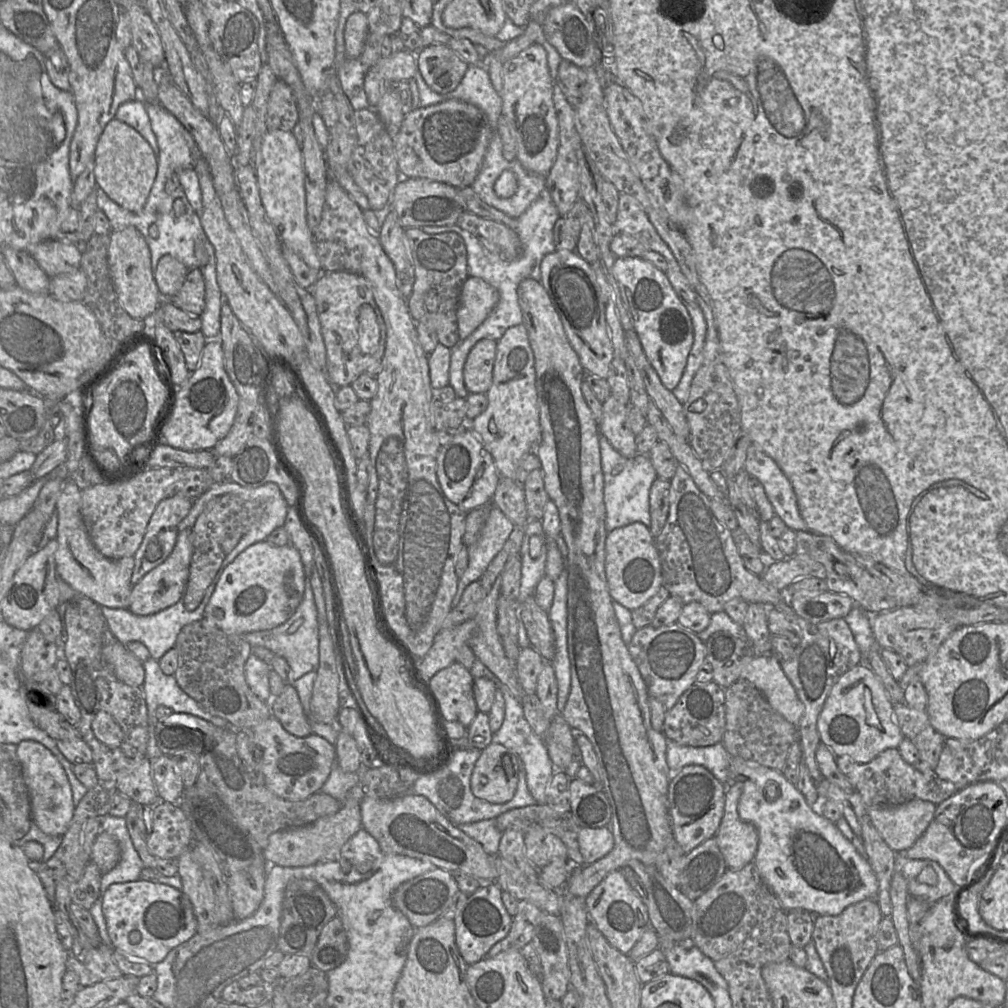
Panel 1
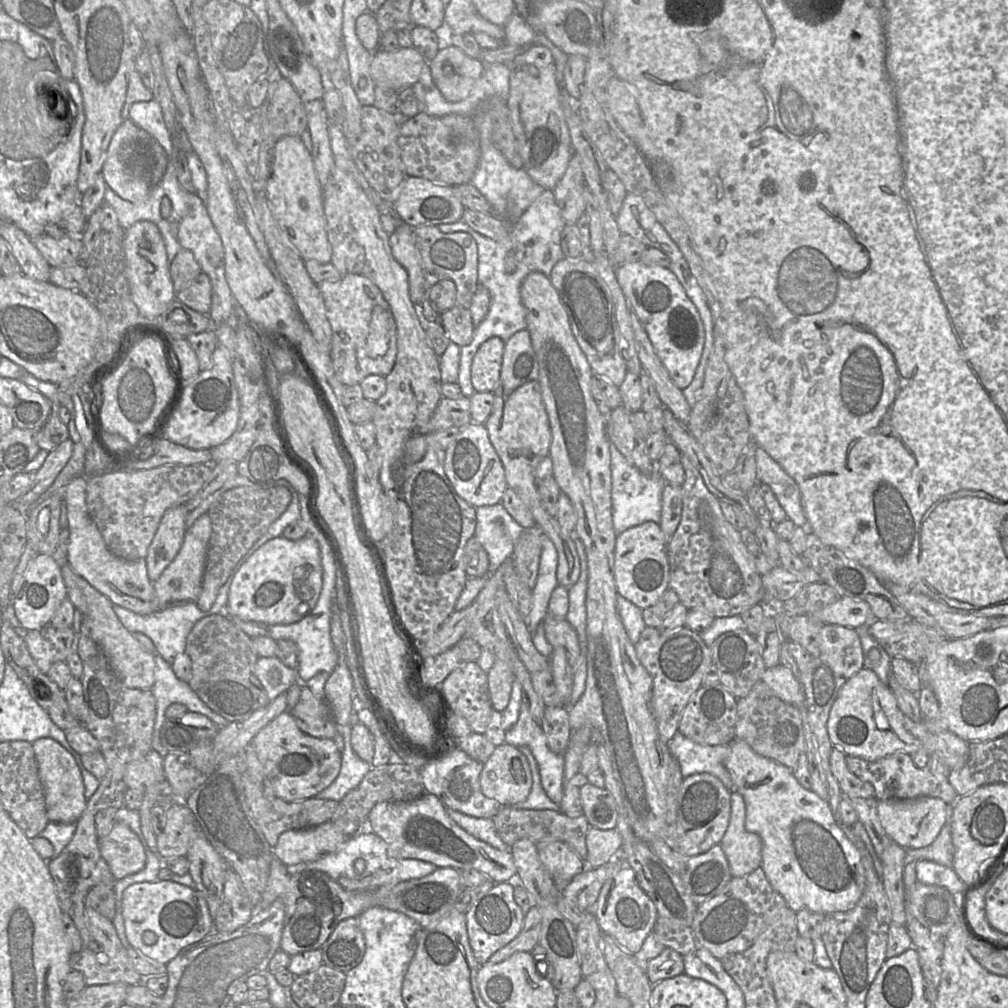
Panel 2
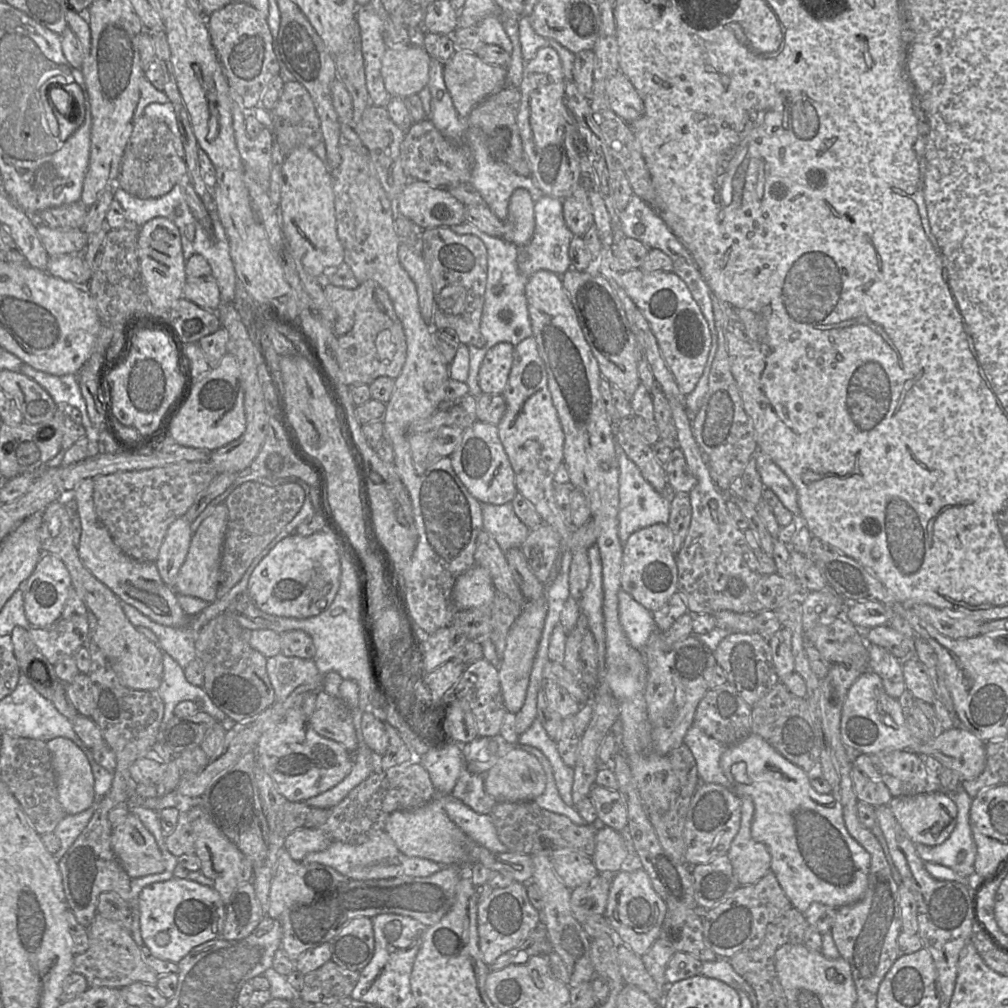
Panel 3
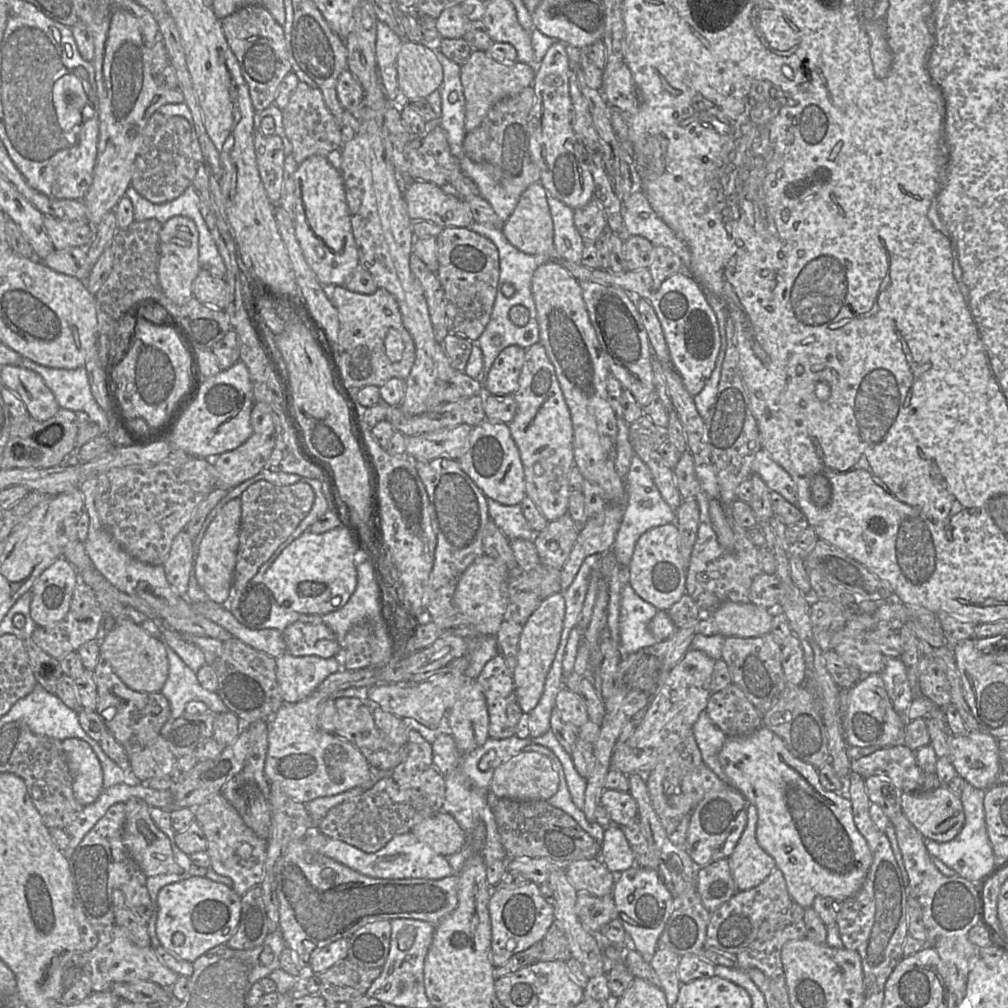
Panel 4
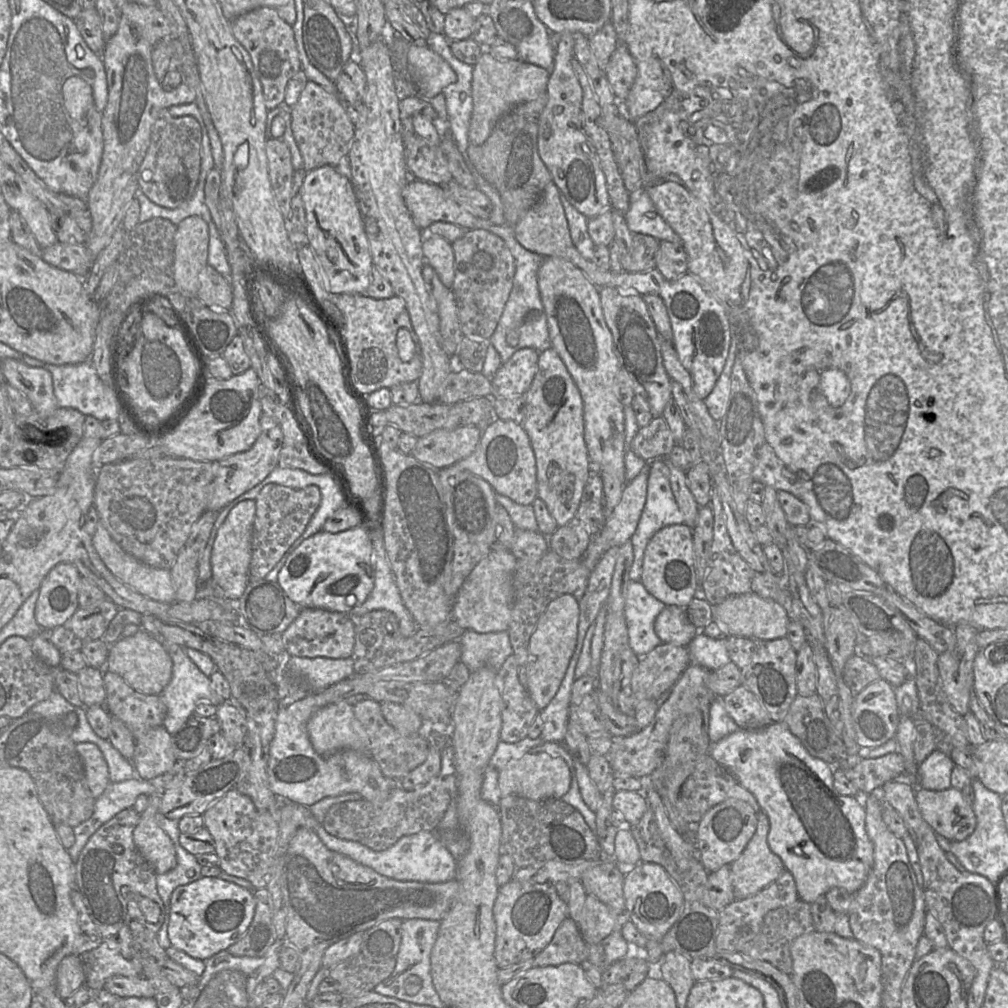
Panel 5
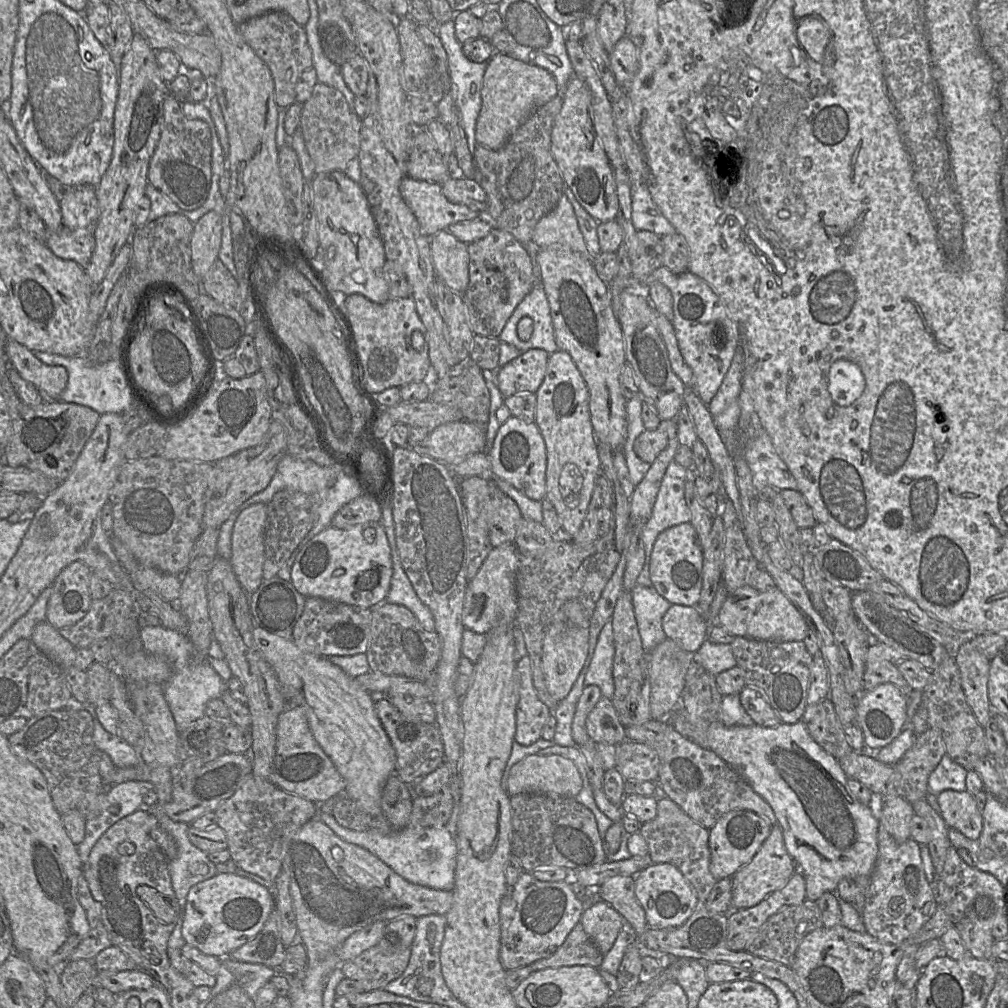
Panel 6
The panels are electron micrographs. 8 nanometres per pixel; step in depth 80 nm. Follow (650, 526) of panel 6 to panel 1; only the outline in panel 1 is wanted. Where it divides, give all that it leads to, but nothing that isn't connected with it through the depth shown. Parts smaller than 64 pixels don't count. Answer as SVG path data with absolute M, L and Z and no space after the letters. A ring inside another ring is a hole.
M601 435L599 444L604 478L605 527L607 531L636 522L649 526L651 521L649 493L653 482L658 477L649 456L638 453L630 458L625 457Z

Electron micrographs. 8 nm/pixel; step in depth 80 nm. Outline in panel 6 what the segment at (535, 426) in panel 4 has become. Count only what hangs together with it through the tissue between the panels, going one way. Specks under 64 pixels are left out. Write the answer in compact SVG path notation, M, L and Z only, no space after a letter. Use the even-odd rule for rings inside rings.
M556 351L549 355L545 378L535 393L536 408L533 421L539 428L547 452L545 499L555 508L562 526L558 539L570 539L580 530L591 500L596 477L600 473L598 442L589 412L589 390L570 355Z

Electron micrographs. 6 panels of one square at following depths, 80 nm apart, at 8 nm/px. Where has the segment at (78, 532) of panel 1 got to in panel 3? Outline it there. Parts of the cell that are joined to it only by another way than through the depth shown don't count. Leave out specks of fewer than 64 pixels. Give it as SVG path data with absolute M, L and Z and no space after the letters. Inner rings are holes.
M94 479L82 480L73 490L77 514L81 523L79 555L85 567L121 600L134 606L160 624L186 626L191 620L178 602L178 594L160 576L155 562L138 561L125 554L113 541L107 528L99 520L93 502Z

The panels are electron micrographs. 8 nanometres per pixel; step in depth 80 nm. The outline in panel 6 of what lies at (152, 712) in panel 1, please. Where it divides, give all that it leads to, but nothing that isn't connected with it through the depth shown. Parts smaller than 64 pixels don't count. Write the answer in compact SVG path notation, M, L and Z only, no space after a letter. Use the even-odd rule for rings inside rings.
M157 625L142 627L140 636L146 651L166 658L173 667L174 674L164 684L164 694L180 732L206 716L208 702L226 692L226 680L211 667L208 656L195 651L188 635Z

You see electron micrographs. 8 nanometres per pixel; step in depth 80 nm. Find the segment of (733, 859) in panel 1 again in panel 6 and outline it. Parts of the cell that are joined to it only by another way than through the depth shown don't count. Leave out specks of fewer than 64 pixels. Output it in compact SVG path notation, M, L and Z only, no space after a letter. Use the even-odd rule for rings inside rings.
M772 825L771 833L754 857L742 866L731 878L733 895L731 910L750 908L772 892L784 887L790 877L797 872L796 863L788 853L780 826Z

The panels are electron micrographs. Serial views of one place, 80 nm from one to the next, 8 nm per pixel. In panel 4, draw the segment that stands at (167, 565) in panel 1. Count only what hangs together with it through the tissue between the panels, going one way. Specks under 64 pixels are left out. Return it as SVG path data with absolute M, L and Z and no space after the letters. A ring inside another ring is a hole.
M241 500L227 502L208 526L197 550L193 552L193 575L209 600L223 604L231 594L241 525Z

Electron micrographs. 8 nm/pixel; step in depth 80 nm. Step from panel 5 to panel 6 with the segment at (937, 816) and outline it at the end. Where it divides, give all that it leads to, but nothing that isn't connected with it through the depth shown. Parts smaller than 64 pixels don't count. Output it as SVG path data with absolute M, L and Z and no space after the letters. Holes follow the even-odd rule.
M945 790L934 797L934 803L949 829L956 829L969 839L979 838L983 816L973 794L966 790Z

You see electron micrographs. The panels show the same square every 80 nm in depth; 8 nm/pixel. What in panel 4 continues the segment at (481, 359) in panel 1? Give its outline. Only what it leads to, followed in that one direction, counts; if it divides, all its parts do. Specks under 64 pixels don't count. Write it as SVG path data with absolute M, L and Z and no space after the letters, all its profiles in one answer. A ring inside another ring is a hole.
M505 347L486 374L484 394L513 395L518 388L519 375L525 358L525 349Z

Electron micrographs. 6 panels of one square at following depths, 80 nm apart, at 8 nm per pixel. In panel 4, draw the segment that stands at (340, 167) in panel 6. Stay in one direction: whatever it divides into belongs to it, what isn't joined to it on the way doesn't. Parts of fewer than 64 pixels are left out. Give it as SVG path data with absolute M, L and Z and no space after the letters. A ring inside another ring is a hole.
M300 81L282 114L284 132L292 144L292 153L287 156L293 156L298 164L313 155L333 156L343 145L342 128L327 107L319 88Z

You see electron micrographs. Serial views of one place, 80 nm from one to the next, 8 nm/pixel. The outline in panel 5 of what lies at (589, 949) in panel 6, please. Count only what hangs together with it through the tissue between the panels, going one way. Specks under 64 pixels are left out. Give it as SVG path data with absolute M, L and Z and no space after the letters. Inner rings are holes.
M566 918L557 928L550 943L535 955L533 968L563 963L581 964L588 956L587 942L575 921Z

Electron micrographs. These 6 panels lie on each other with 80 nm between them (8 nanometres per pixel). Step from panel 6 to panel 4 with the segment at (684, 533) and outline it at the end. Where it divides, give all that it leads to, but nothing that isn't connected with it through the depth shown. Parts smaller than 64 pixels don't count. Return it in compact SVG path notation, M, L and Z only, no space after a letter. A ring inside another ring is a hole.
M675 524L654 527L636 542L628 570L628 584L636 594L658 610L668 610L685 594L687 564L678 546Z

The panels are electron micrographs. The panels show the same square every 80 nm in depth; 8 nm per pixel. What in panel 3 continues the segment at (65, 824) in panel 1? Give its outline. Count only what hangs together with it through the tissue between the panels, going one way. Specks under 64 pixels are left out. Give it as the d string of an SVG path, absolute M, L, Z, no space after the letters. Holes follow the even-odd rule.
M54 738L46 742L56 777L58 799L67 815L75 815L96 804L92 765L72 740Z

